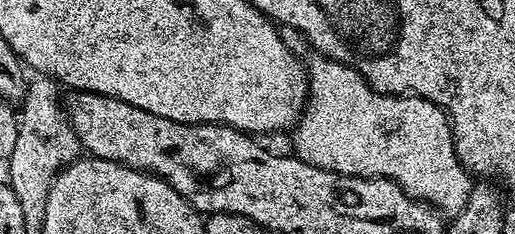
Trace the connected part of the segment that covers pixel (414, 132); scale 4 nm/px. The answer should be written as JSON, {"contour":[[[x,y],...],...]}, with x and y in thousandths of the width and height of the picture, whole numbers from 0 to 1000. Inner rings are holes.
{"contour":[[[542,111],[542,150],[553,205],[579,239],[596,299],[596,444],[569,543],[571,671],[616,718],[650,726],[670,752],[751,761],[773,786],[796,846],[816,846],[862,919],[893,915],[911,855],[918,761],[891,697],[883,603],[876,577],[876,526],[864,474],[823,419],[742,402],[724,385],[683,282],[633,248],[629,231],[610,214],[596,184],[594,154],[577,120]]]}

